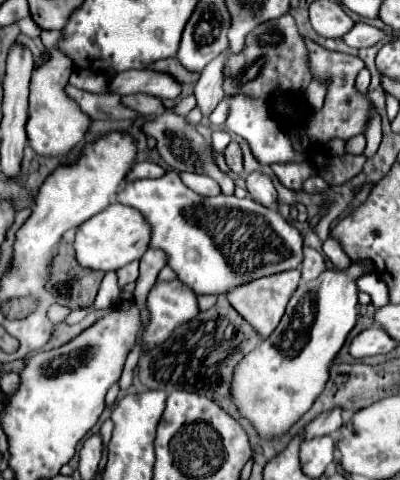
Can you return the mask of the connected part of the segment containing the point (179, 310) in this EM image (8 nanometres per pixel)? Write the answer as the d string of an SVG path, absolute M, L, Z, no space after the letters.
M181 281L155 283L147 297L151 323L143 331L143 349L163 343L177 325L193 319L199 309L195 293Z

